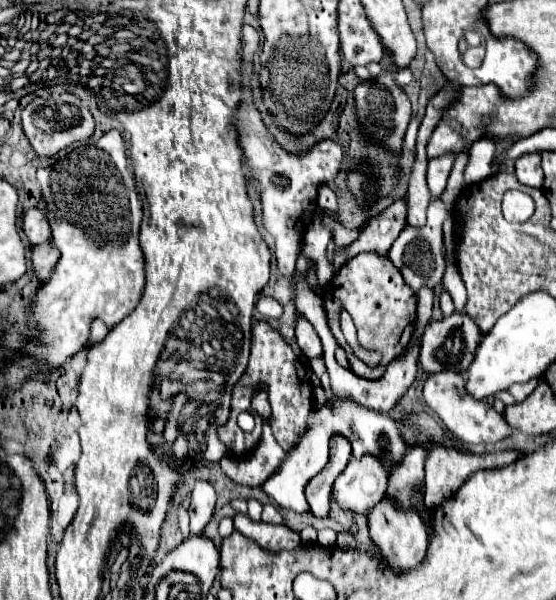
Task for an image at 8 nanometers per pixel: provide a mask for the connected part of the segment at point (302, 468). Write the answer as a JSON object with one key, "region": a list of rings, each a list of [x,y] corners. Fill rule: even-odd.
{"region":[[[332,396],[326,404],[314,406],[312,414],[308,416],[308,428],[304,436],[290,448],[290,452],[286,452],[278,470],[262,484],[264,492],[282,508],[300,514],[310,512],[304,488],[308,480],[316,476],[316,472],[320,472],[320,468],[324,468],[324,464],[328,462],[328,440],[336,434],[341,434],[350,441],[352,455],[358,460],[360,456],[364,456],[364,452],[376,452],[376,456],[380,456],[386,466],[398,466],[406,454],[404,440],[398,434],[398,422],[394,422],[388,414],[360,406],[352,398]]]}

